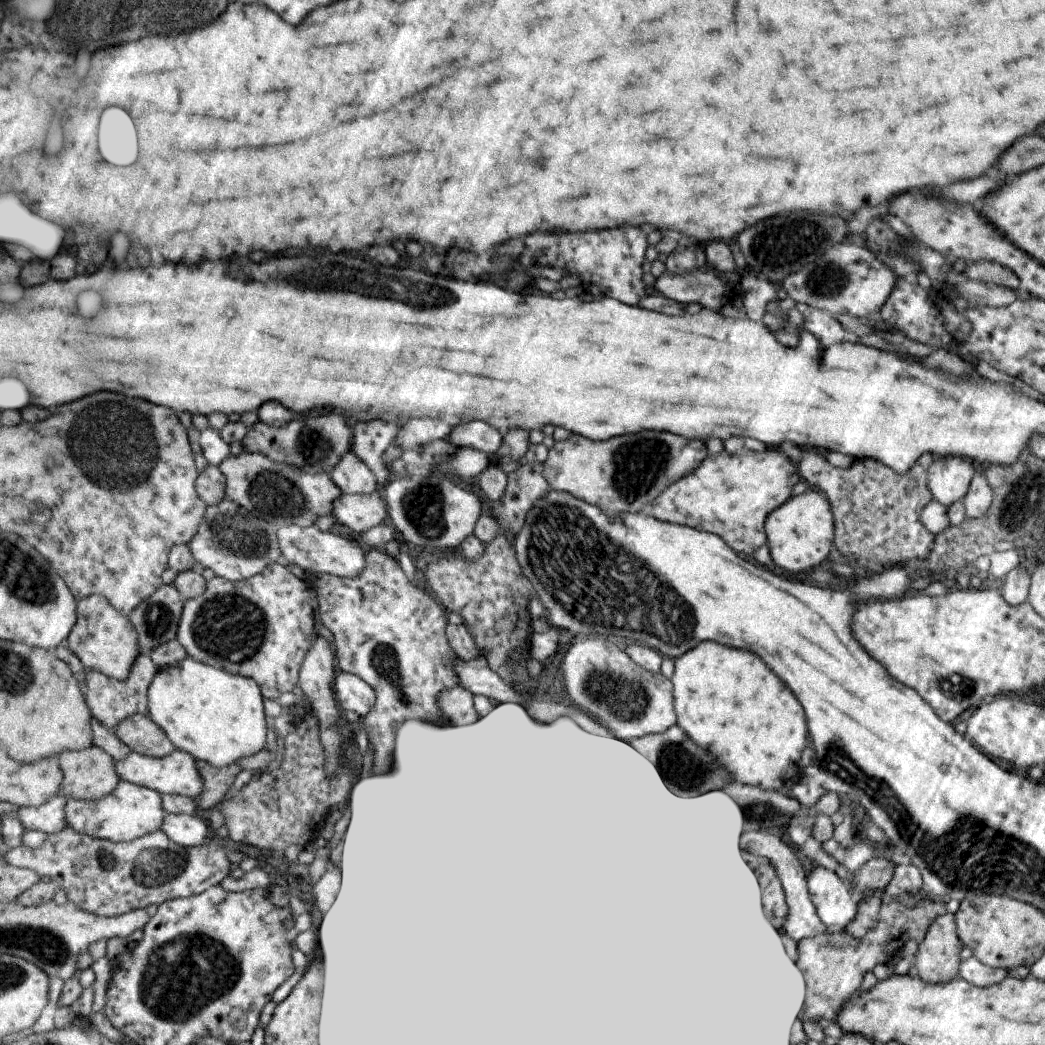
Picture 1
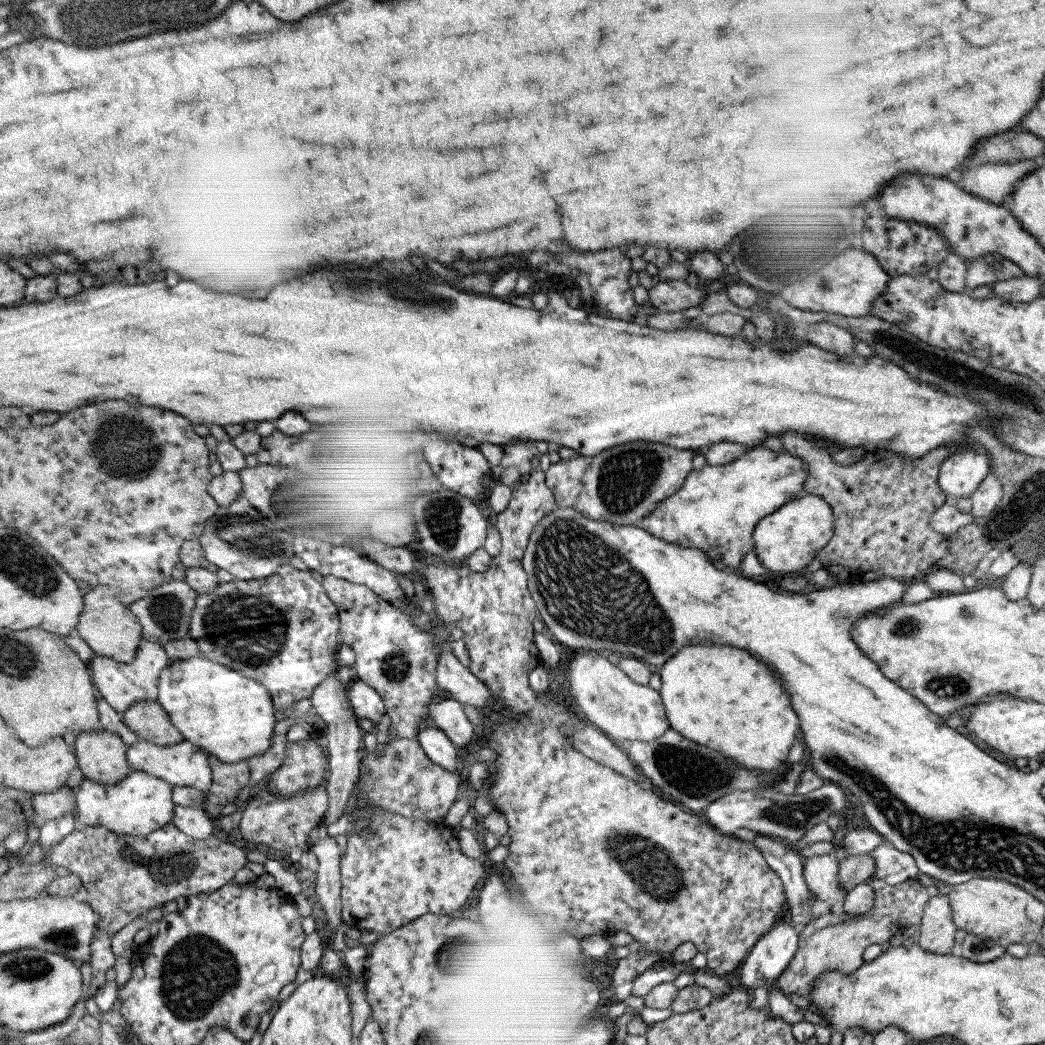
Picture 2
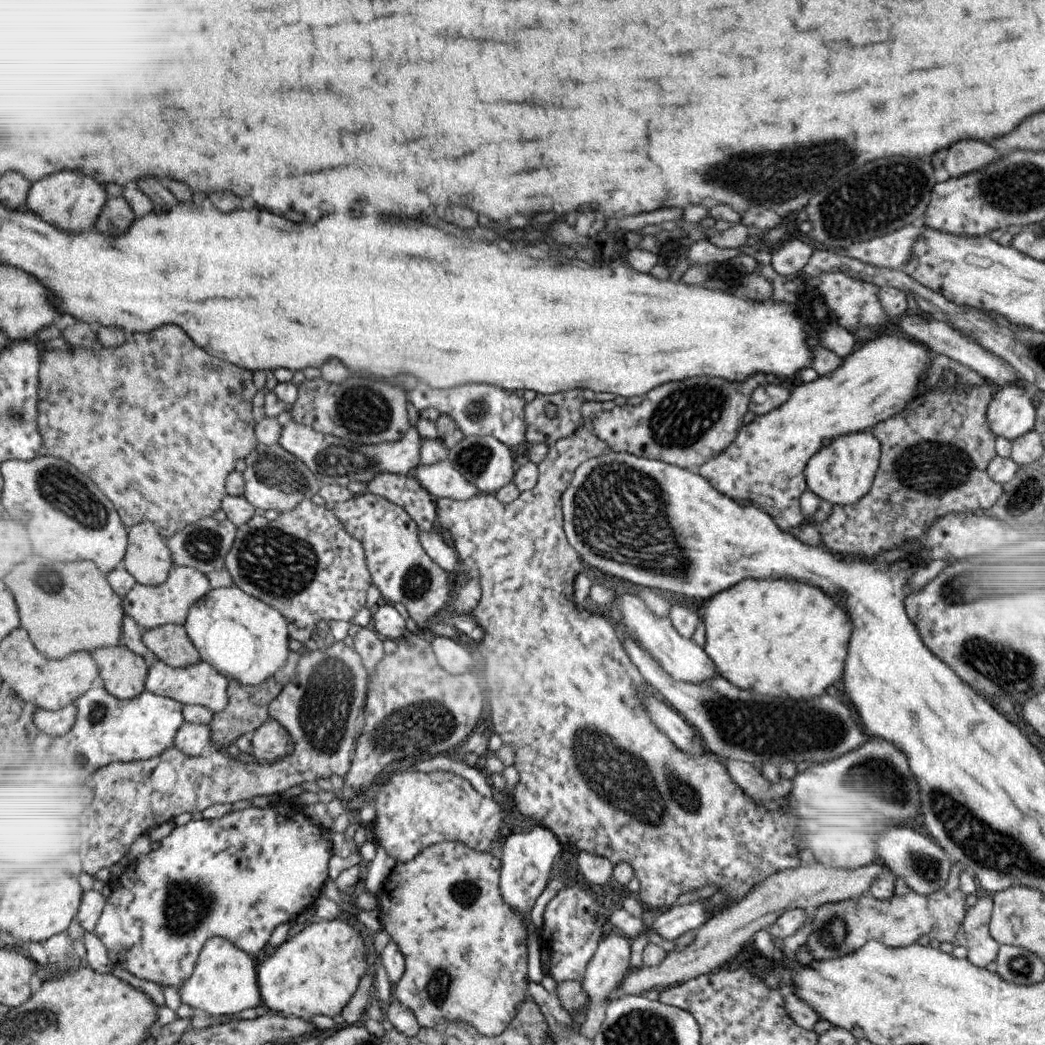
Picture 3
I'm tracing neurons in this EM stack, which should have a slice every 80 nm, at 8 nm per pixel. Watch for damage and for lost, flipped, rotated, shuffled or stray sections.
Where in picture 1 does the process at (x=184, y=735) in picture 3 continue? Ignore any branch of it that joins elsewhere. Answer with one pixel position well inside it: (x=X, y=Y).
(x=189, y=831)

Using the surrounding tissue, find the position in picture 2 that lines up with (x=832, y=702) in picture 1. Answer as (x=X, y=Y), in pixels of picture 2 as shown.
(x=821, y=702)

